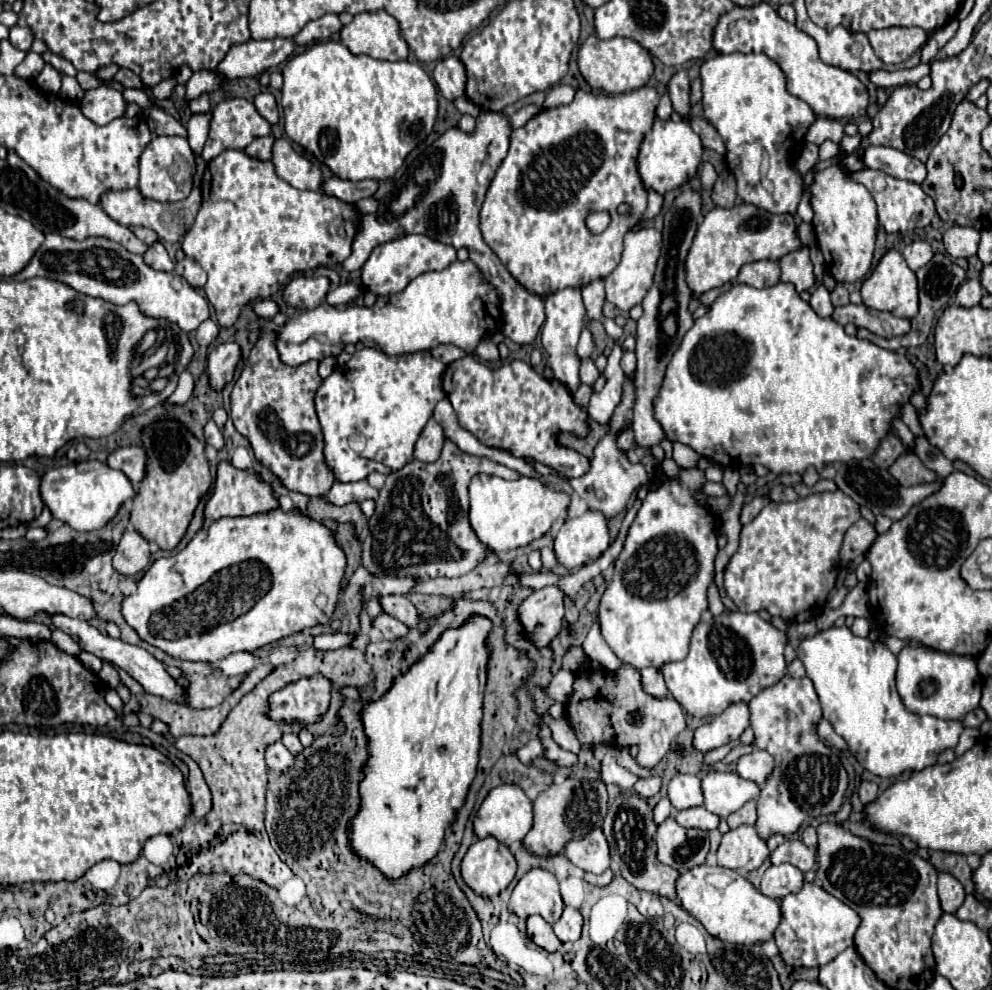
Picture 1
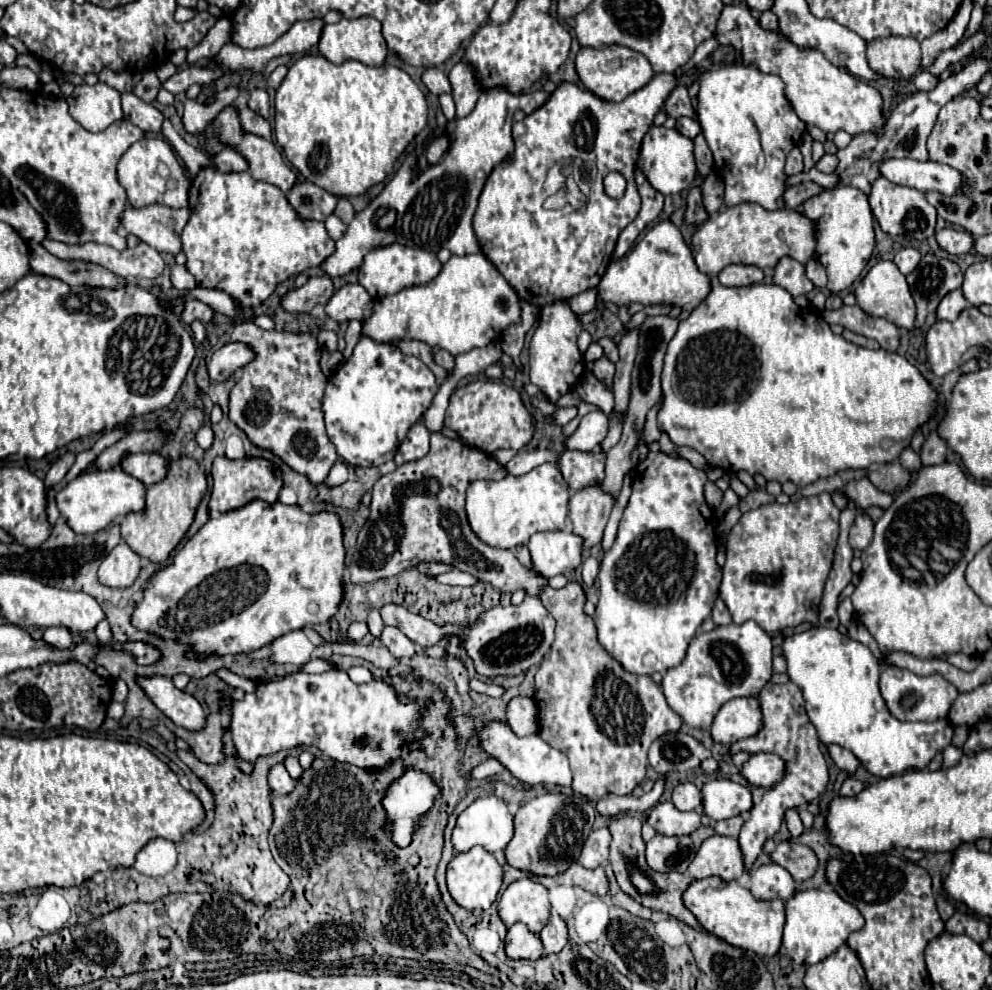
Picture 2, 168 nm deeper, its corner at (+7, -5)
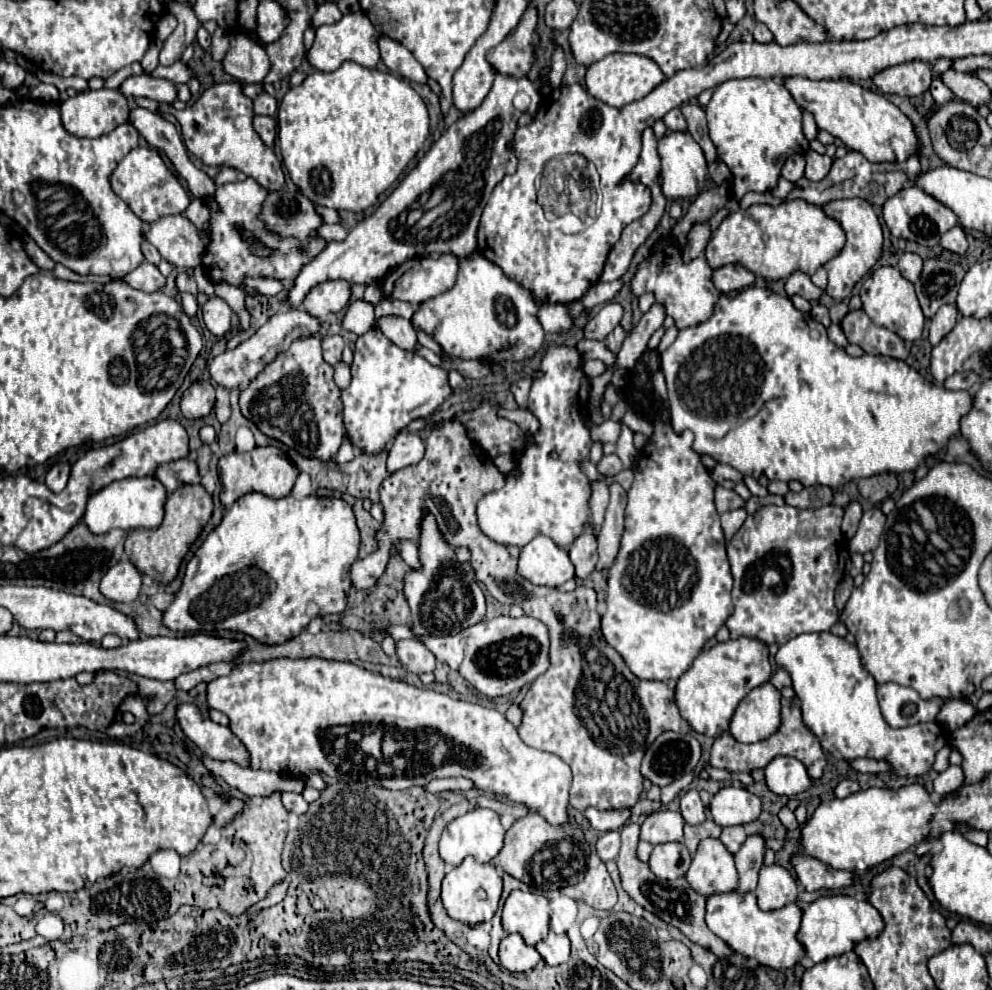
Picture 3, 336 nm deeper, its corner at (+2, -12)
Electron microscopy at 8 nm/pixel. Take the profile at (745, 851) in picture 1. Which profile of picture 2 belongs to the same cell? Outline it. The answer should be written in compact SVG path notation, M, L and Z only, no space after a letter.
M717 834L701 844L695 860L689 866L689 874L697 880L707 876L719 876L725 882L731 882L737 880L743 872L745 862L737 838L725 838Z

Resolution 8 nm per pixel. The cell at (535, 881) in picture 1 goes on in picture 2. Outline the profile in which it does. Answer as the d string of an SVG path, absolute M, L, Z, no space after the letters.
M521 878L503 892L499 898L499 916L507 926L523 922L531 932L539 934L549 920L551 904L547 898L547 888L531 878Z

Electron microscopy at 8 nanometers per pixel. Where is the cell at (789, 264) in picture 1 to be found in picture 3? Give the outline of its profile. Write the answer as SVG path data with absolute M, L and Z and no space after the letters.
M792 273L788 279L786 279L786 293L792 297L792 295L802 295L804 299L808 301L818 301L822 297L822 289L816 287L810 277L806 273Z

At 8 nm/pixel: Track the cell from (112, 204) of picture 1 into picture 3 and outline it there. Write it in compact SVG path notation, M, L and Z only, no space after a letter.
M168 215L150 223L146 239L158 249L162 259L182 269L198 267L206 251L196 225L186 215Z

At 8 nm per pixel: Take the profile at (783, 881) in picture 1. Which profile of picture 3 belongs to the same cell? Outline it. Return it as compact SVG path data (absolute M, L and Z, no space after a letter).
M770 865L760 869L760 879L756 887L756 899L762 911L782 909L794 903L798 897L798 887L788 869L780 865Z

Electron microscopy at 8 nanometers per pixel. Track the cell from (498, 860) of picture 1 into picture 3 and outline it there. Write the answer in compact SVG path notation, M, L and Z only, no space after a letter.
M466 857L458 867L454 867L442 881L442 903L448 915L460 923L484 923L490 921L498 909L502 893L502 879L496 873L496 867L490 863L478 863L472 857Z

